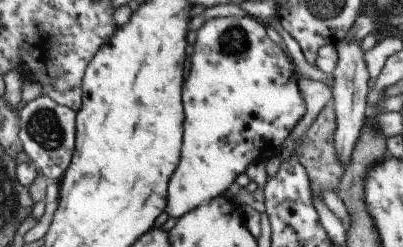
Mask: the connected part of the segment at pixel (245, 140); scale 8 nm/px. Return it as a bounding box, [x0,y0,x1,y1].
[165,17,305,220]

